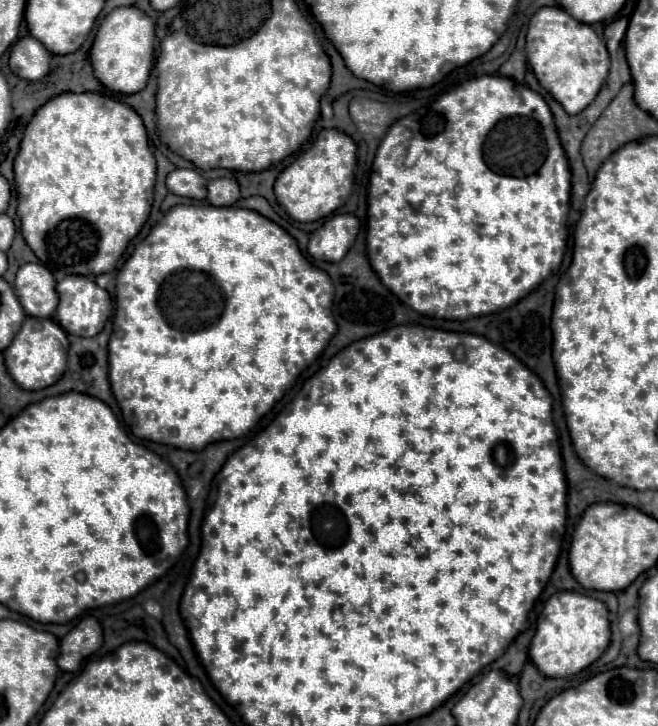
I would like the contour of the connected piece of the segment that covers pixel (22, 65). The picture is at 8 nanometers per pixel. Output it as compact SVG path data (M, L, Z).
M23 37L11 47L9 67L15 75L27 81L37 81L49 71L49 59L51 53L35 39L35 37Z

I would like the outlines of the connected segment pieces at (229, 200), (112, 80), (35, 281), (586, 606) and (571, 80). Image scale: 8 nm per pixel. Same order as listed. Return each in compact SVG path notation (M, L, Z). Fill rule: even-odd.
M213 179L207 185L207 201L211 205L235 205L239 197L241 193L235 179Z
M117 7L101 23L93 47L91 65L95 77L115 93L137 93L147 85L155 55L155 27L153 21L137 7Z
M25 263L17 271L15 279L15 293L25 313L31 317L51 317L57 307L57 291L53 297L55 285L57 283L47 267L39 263Z
M559 591L549 597L529 647L529 657L545 677L569 677L595 663L611 641L609 611L605 603L575 593Z
M541 7L531 17L525 51L541 87L547 89L569 115L583 111L607 79L609 53L605 43L589 25L575 21L561 7Z

